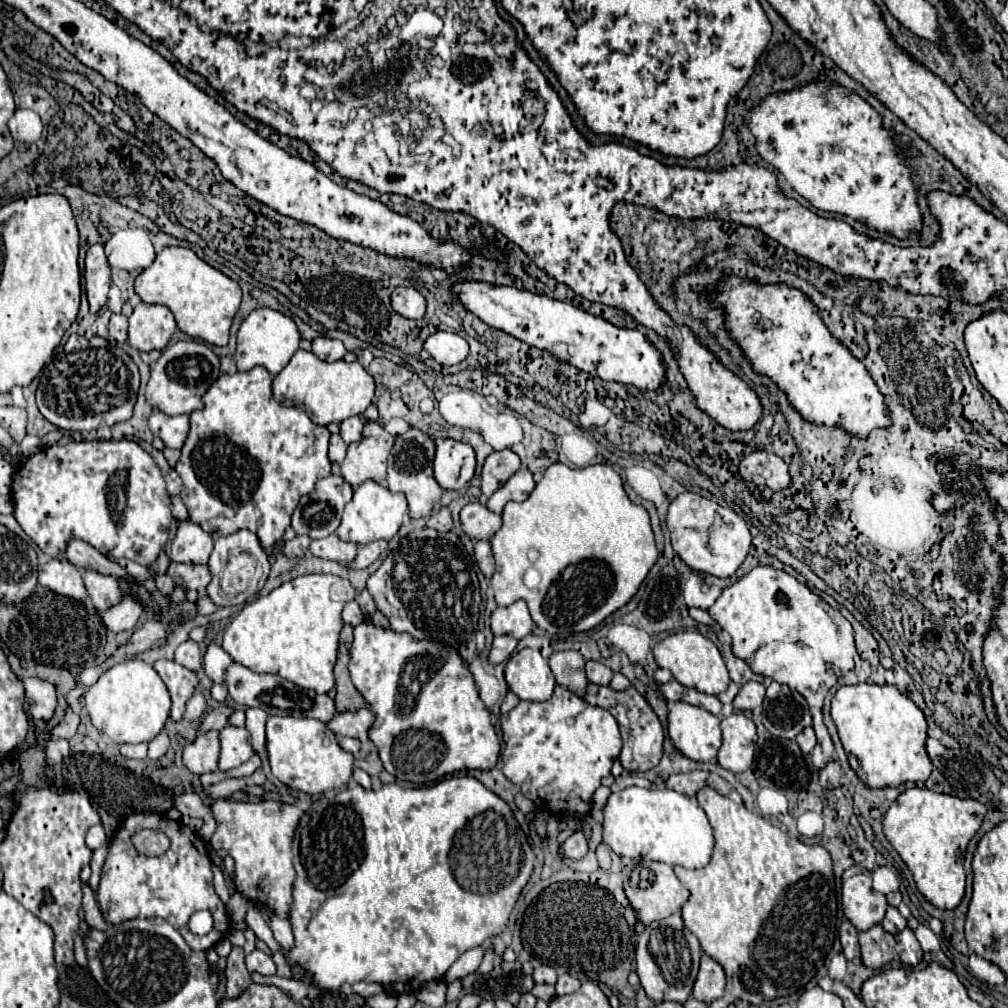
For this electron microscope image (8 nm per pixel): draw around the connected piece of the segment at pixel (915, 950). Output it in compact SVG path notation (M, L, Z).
M910 928L896 934L896 952L898 952L900 960L908 966L916 966L922 960L922 948Z

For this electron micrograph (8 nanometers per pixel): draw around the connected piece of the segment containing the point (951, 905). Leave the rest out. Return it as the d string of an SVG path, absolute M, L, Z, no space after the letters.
M924 788L906 790L886 812L886 840L906 862L918 890L932 906L940 910L954 910L964 898L964 856L968 842L982 826L984 816L986 806L978 800L960 800L956 796L938 794Z

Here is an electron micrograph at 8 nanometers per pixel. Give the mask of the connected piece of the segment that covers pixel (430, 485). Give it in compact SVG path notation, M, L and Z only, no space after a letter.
M418 428L408 430L402 436L396 436L396 444L388 456L388 478L386 486L390 492L402 492L408 498L408 516L410 518L426 518L430 516L434 504L440 500L444 490L434 478L432 462L434 462L434 442L420 432Z

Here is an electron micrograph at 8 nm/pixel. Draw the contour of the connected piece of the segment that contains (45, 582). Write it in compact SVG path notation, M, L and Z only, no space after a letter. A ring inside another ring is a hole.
M54 558L48 564L42 564L38 570L38 582L60 596L78 602L86 600L86 588L80 570L74 564L70 564L66 558Z

